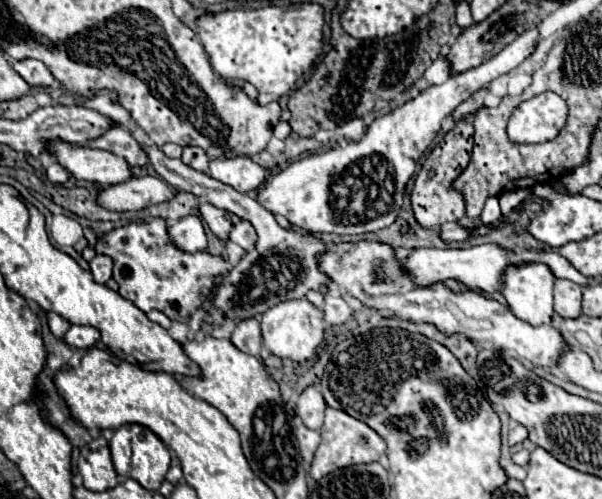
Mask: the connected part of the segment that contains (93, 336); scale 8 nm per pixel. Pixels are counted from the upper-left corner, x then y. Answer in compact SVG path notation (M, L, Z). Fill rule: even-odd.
M71 326L67 330L67 334L63 336L63 340L71 346L71 348L81 348L81 350L89 350L93 348L101 336L99 330L93 326Z

